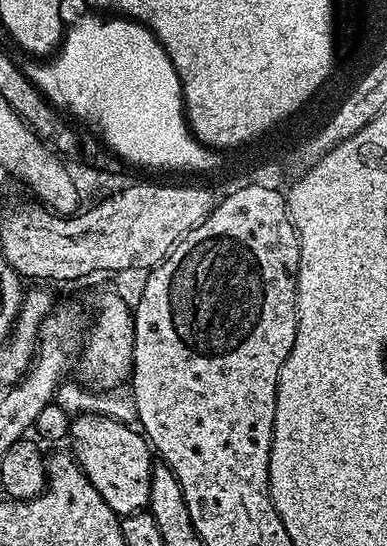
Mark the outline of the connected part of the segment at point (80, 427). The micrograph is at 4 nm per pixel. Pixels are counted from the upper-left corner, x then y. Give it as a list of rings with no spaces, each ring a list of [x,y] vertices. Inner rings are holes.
[[[79,414],[70,423],[68,446],[92,488],[104,496],[104,504],[114,514],[136,514],[149,507],[152,447],[141,429],[103,414]]]

